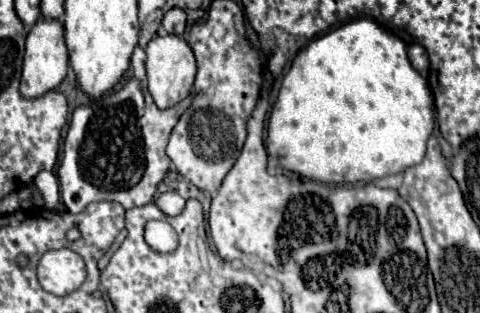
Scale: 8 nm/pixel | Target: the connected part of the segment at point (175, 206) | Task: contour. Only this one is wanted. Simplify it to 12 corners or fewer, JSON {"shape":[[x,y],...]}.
{"shape":[[175,190],[163,192],[155,204],[167,216],[185,210],[185,198]]}

